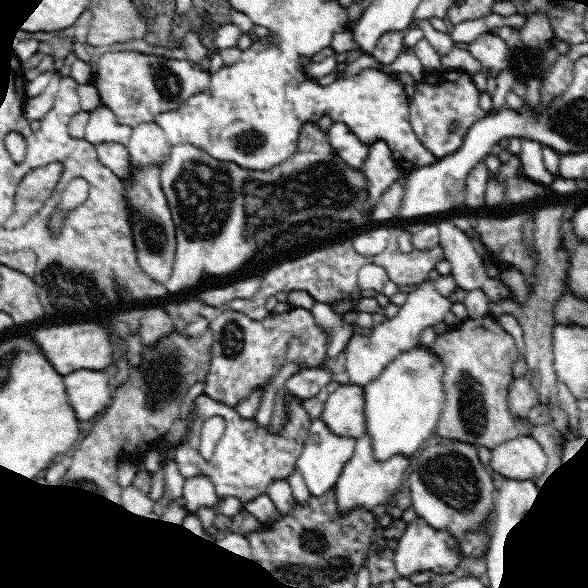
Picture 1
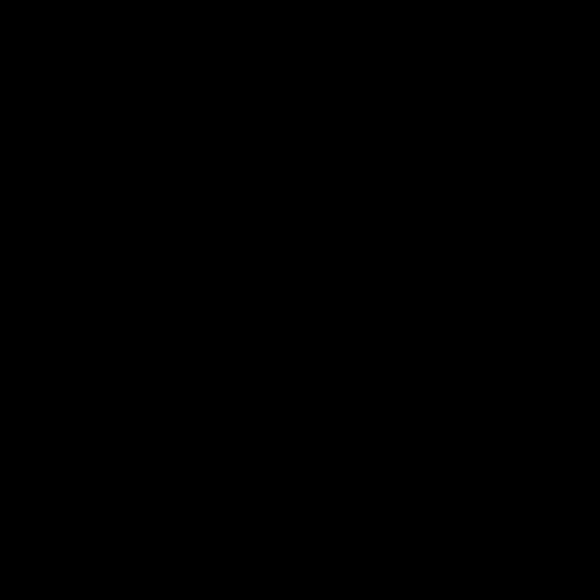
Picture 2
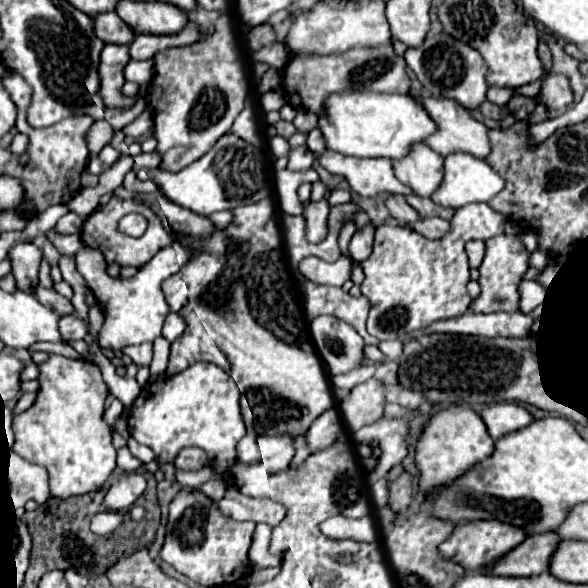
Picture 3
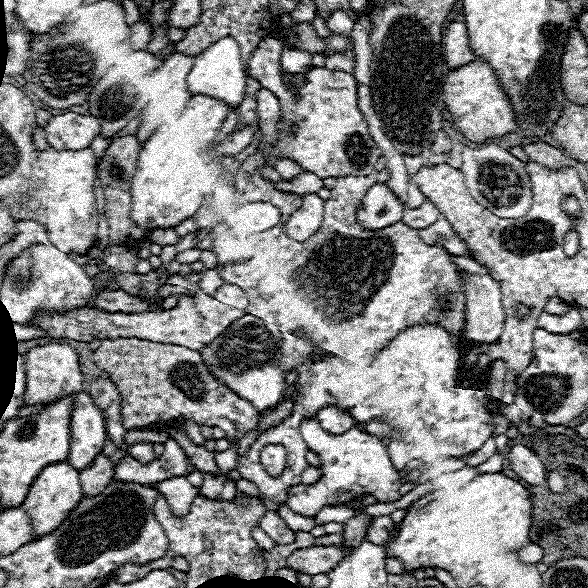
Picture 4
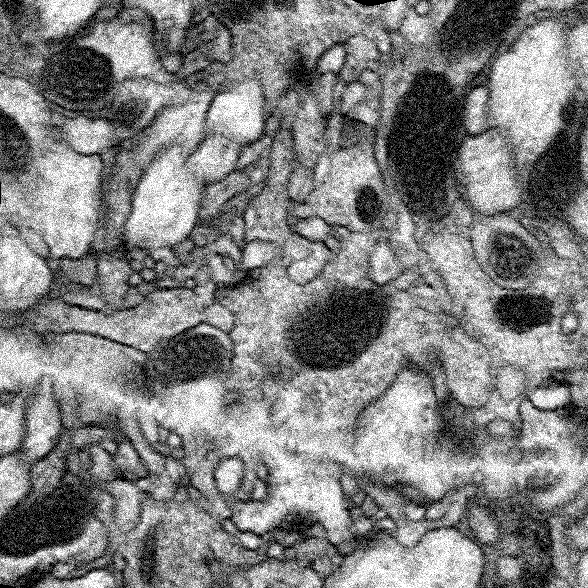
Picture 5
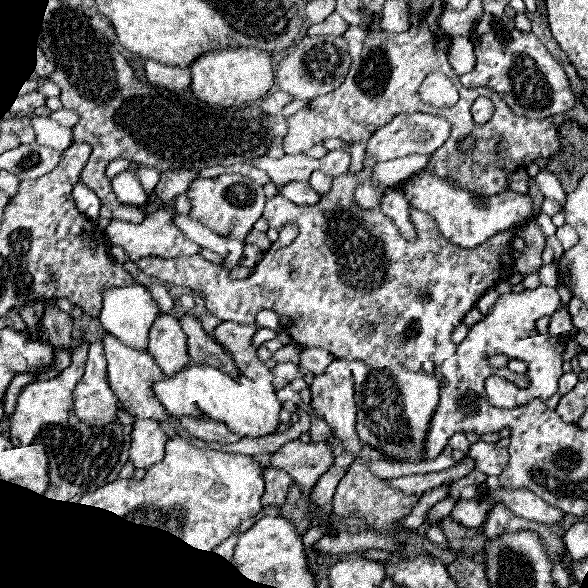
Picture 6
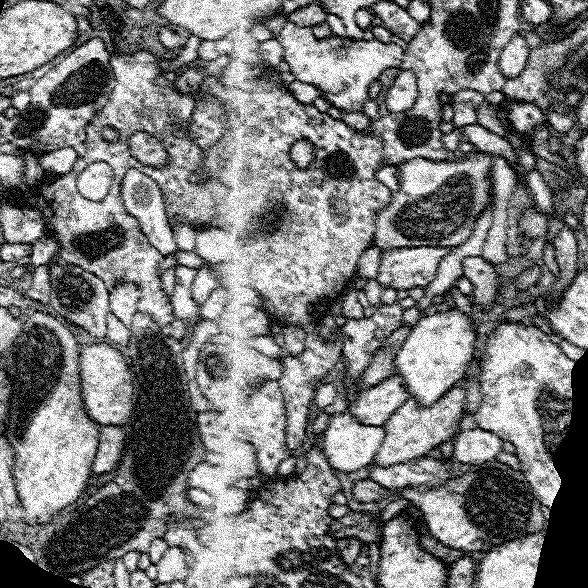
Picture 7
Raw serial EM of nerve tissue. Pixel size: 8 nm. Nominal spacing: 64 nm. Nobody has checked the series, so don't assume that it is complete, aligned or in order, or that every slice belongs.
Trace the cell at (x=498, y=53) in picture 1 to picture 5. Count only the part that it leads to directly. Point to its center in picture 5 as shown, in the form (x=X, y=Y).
(x=249, y=540)

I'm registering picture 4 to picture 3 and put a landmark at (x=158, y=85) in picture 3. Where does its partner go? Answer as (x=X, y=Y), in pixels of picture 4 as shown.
(x=159, y=425)

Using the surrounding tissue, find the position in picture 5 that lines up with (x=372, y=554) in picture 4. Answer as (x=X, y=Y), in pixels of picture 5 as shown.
(x=312, y=580)

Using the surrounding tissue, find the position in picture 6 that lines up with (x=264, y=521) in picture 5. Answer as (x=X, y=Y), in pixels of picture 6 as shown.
(x=552, y=367)

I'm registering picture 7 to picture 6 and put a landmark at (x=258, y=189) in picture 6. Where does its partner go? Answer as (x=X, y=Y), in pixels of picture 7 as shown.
(x=212, y=350)

